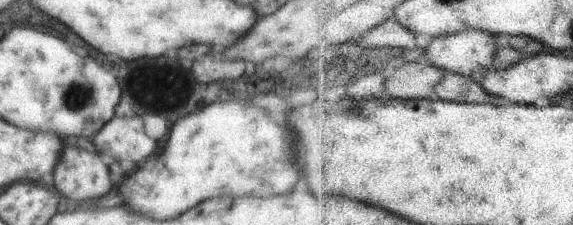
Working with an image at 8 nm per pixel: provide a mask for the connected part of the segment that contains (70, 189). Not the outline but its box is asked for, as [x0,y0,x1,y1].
[52,145,112,200]

